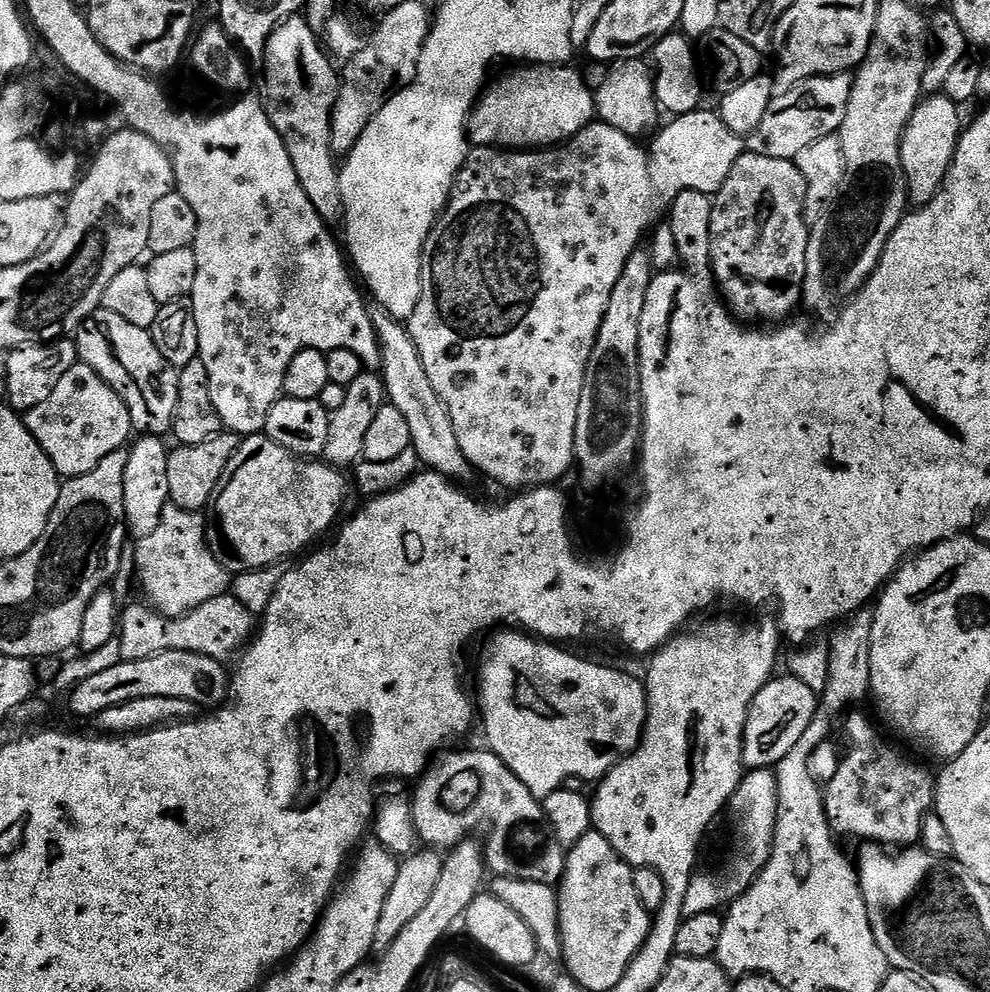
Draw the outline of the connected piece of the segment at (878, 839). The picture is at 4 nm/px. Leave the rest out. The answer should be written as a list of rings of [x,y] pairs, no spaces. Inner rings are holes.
[[[852,710],[843,717],[848,753],[823,789],[825,814],[837,837],[853,836],[856,842],[881,846],[912,846],[924,828],[924,815],[934,808],[938,780],[916,760],[903,756],[863,716]],[[896,844],[896,845],[892,845]]]

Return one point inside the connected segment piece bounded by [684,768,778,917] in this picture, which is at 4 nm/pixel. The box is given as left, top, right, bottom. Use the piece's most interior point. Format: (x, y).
(753, 808)

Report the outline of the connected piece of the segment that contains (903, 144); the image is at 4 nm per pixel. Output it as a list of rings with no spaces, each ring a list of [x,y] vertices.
[[[937,94],[925,95],[917,104],[914,114],[910,114],[910,122],[906,122],[900,139],[900,158],[908,187],[908,198],[913,205],[929,204],[940,189],[960,141],[960,112],[961,105],[948,96]]]

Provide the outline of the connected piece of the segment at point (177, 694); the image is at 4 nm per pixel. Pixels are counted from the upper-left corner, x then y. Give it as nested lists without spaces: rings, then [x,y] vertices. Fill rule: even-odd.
[[[169,650],[156,653],[141,661],[121,659],[109,668],[100,668],[88,676],[72,692],[72,712],[76,716],[95,718],[102,710],[110,710],[119,704],[134,702],[138,698],[182,698],[203,706],[220,706],[225,703],[230,687],[230,676],[224,672],[224,664],[202,653]]]

